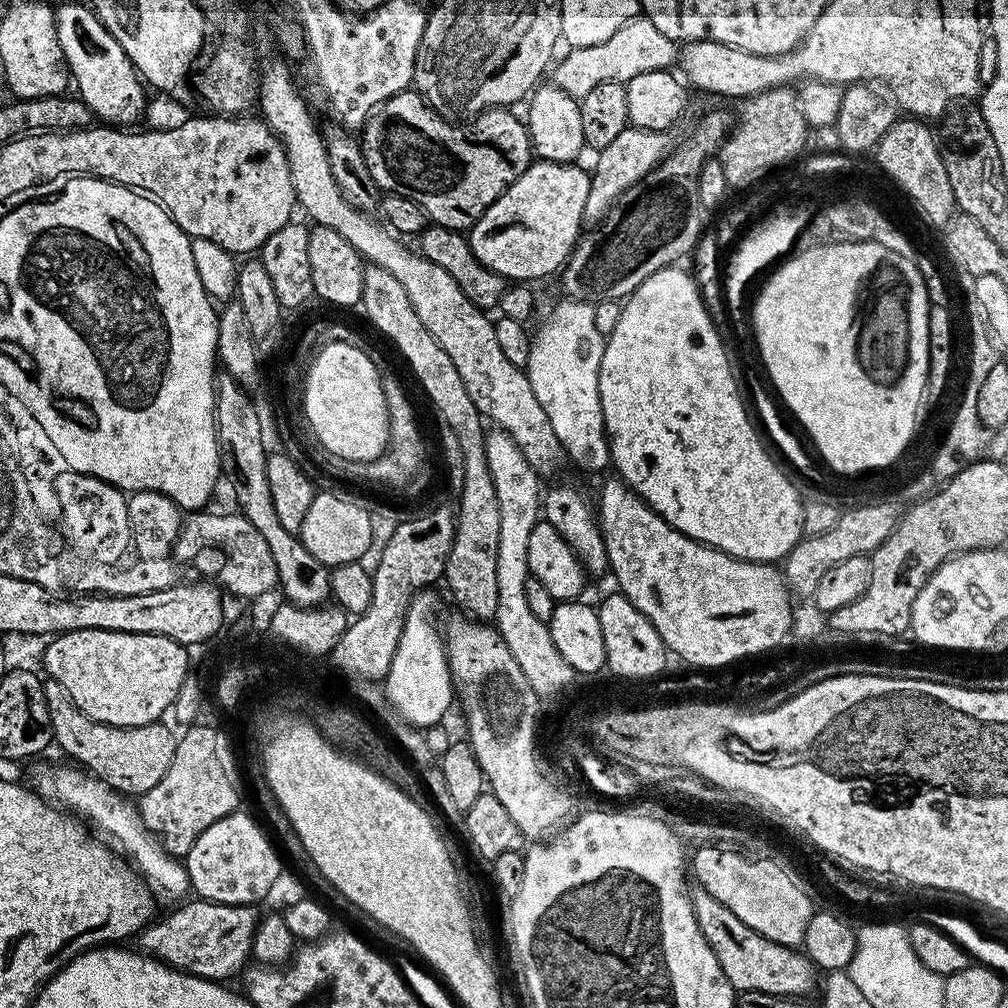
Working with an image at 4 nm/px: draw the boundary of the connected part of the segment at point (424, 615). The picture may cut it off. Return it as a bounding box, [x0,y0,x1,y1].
[386,590,454,730]

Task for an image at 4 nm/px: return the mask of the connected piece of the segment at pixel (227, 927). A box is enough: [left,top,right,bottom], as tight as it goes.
[135,898,261,982]

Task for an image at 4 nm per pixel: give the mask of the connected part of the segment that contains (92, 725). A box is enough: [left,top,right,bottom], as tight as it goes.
[44,679,178,798]

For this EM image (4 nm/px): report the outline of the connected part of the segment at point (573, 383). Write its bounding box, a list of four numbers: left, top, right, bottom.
[526,298,611,472]

